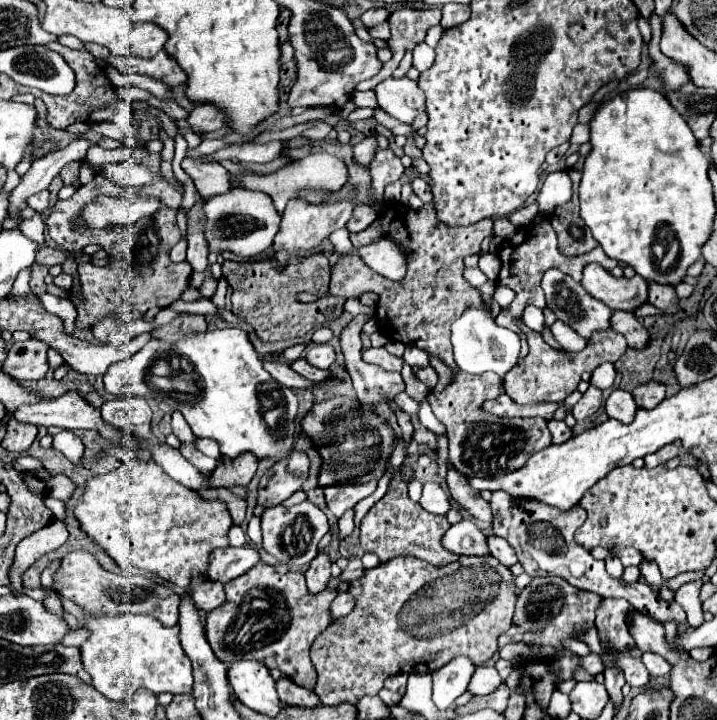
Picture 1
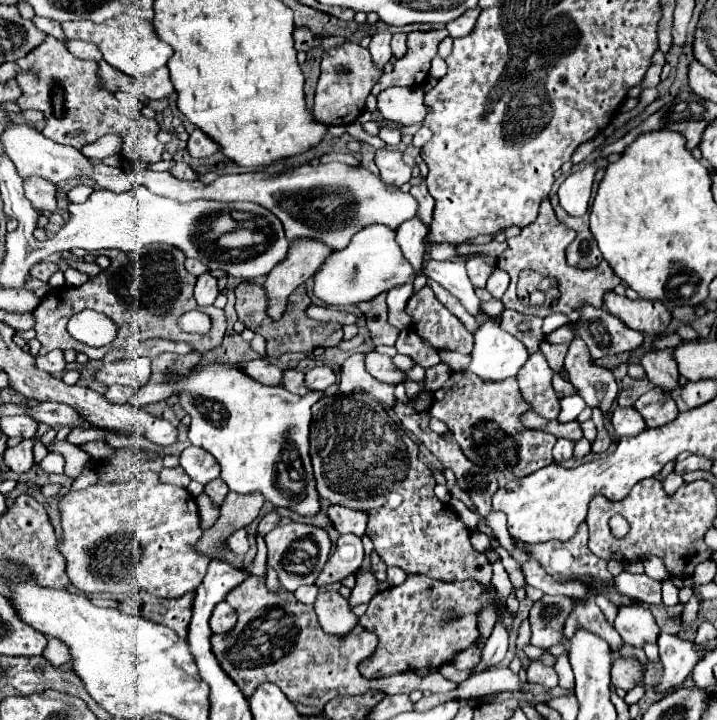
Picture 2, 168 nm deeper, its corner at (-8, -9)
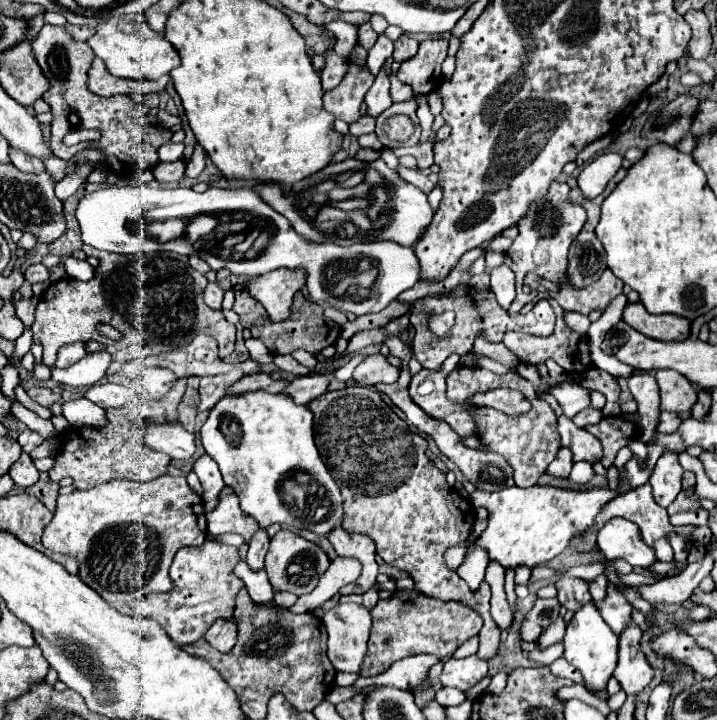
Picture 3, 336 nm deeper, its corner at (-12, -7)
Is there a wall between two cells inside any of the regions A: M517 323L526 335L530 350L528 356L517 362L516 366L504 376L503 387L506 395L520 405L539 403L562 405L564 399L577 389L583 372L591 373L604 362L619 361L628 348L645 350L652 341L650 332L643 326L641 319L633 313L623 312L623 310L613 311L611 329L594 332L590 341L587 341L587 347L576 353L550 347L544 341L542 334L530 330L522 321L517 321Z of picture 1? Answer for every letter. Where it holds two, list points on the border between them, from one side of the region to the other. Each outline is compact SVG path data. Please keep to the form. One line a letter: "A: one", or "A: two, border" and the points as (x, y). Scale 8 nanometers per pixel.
A: two, border (611, 329), (614, 329), (623, 337), (628, 347)

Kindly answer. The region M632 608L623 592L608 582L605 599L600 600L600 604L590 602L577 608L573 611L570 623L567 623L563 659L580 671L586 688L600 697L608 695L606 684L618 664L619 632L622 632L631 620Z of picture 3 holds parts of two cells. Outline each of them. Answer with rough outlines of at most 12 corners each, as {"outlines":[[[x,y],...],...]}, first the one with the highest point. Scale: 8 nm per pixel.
{"outlines":[[[613,583],[597,604],[604,622],[622,632],[631,620],[632,605]],[[595,603],[573,613],[563,659],[588,690],[608,695],[619,634]]]}

